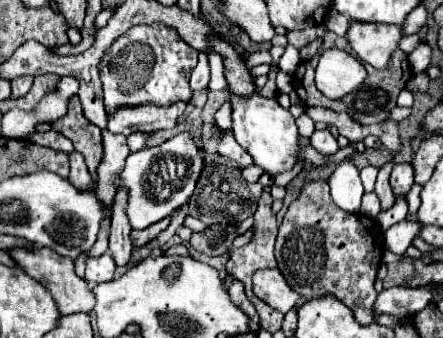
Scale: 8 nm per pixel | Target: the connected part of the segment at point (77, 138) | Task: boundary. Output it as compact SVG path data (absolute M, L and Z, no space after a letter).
M74 95L70 99L70 103L76 105L76 109L72 109L70 113L66 113L64 117L52 121L52 129L62 133L64 137L68 137L76 149L84 155L86 159L86 165L88 165L88 171L90 175L96 179L98 173L98 165L102 161L102 155L104 155L104 147L102 147L102 135L100 135L100 129L96 125L90 125L82 113L82 107L80 107L80 99Z

